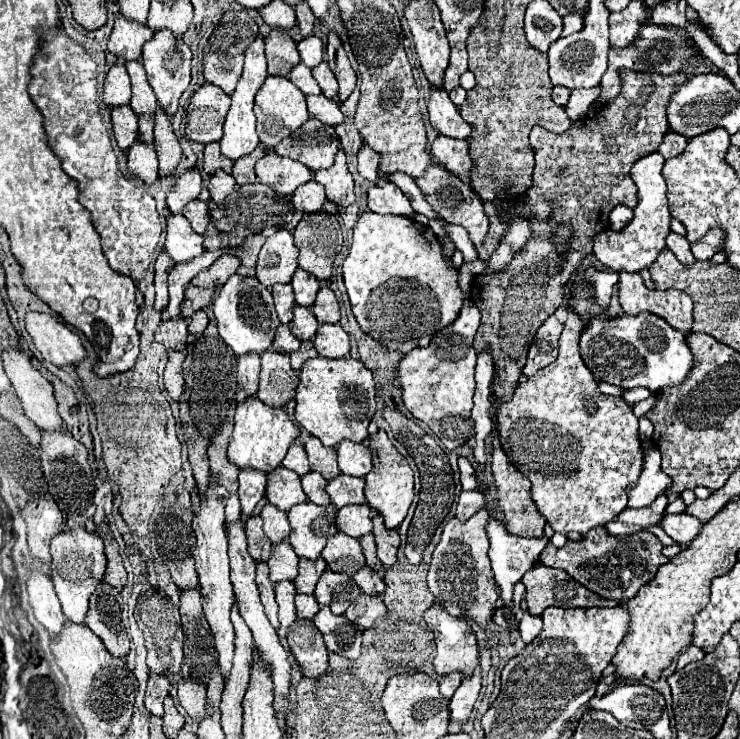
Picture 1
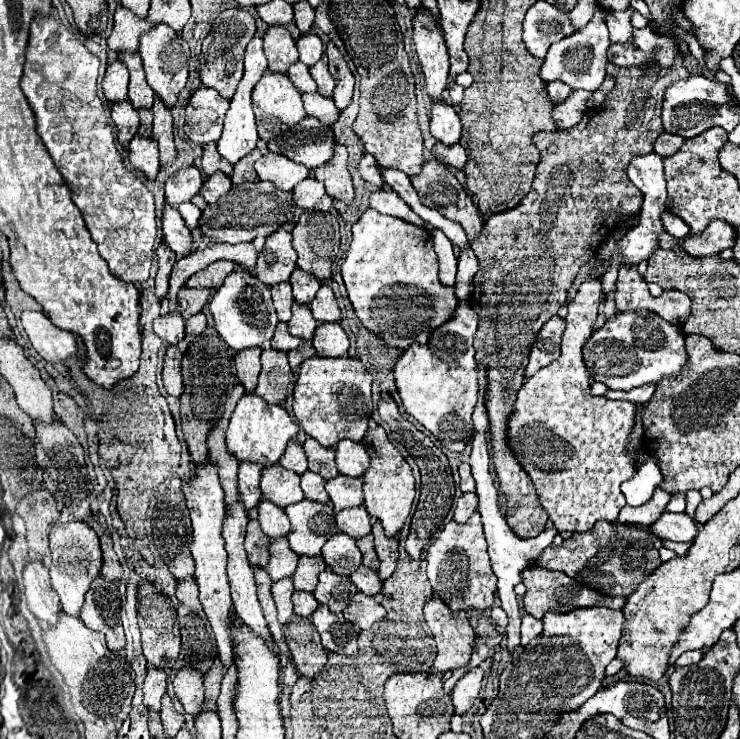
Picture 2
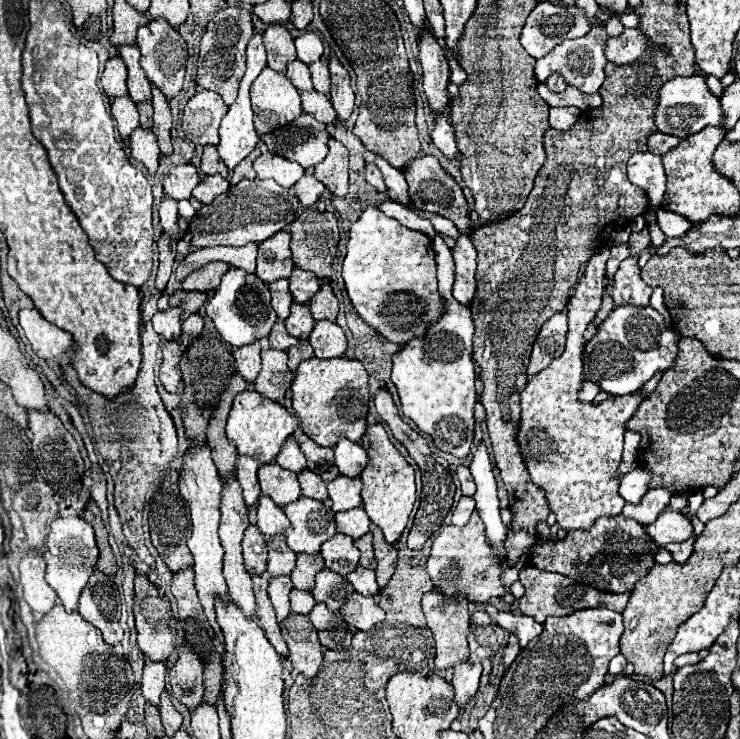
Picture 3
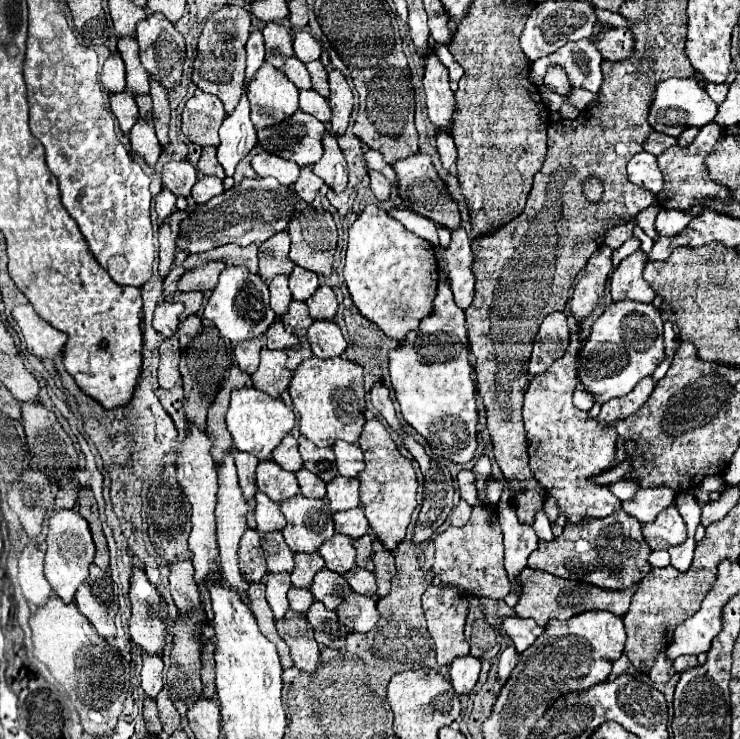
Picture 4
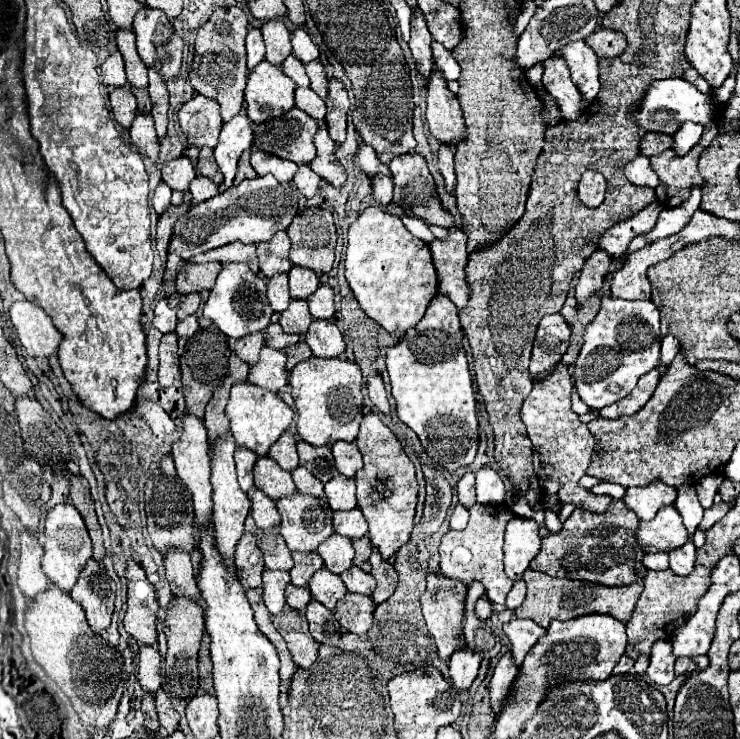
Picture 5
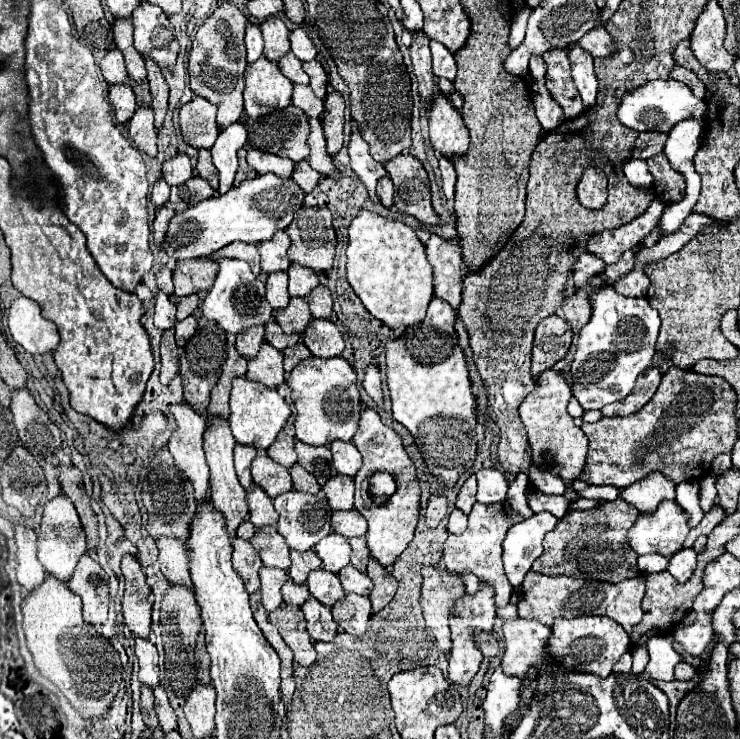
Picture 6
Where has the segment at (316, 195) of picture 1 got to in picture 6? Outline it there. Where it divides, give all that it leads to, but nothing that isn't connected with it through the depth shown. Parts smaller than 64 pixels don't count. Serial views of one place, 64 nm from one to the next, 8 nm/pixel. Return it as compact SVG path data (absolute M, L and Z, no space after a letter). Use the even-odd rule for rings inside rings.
M298 162L296 168L294 168L294 174L292 174L292 180L294 180L306 194L310 194L310 192L318 186L320 178L322 178L322 176L320 176L316 170L312 170L308 162Z

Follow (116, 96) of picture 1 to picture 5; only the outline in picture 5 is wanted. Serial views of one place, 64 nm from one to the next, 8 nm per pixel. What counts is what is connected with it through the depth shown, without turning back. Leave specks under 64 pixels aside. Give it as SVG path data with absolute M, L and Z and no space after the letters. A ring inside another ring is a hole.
M120 52L110 54L110 56L104 60L104 64L102 64L100 68L102 68L102 78L104 78L104 84L106 84L108 90L116 90L116 88L126 86L124 60L122 60Z

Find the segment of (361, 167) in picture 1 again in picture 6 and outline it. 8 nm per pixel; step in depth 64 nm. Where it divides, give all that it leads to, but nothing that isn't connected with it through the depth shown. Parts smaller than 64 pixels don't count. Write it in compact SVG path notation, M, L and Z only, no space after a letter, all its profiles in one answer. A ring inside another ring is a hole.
M388 176L380 178L378 180L378 188L376 188L376 194L382 202L382 206L392 206L392 196L394 196L394 186L392 186L392 180Z

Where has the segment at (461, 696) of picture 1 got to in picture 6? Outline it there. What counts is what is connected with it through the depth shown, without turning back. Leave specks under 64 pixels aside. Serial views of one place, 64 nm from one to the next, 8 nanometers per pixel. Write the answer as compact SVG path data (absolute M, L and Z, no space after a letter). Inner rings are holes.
M482 584L482 588L474 594L468 596L464 594L456 606L454 606L456 614L450 620L450 630L452 630L452 650L450 650L450 660L448 660L448 680L452 684L458 686L468 686L472 682L472 678L476 676L480 662L482 662L482 652L476 648L472 634L478 630L492 630L494 626L494 618L496 618L496 604L494 604L494 592L488 584Z

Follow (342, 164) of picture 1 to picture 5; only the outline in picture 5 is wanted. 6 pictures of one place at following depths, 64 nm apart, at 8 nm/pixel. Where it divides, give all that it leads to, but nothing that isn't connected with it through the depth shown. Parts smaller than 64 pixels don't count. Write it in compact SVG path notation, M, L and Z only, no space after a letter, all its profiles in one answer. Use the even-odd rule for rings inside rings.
M324 122L320 124L320 130L316 134L314 144L318 148L318 156L316 156L316 160L310 162L310 168L318 176L322 176L326 182L330 182L332 186L336 186L336 188L344 186L344 182L346 182L346 170L344 170L344 166L338 162L338 158L334 154L336 144L328 136L328 130L326 130L326 124Z

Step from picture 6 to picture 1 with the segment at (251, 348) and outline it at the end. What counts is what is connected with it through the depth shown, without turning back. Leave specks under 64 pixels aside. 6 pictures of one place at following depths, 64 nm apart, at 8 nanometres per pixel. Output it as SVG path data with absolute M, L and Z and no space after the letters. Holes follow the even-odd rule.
M258 354L240 356L238 358L238 386L248 396L256 396L258 376L260 376L260 356Z

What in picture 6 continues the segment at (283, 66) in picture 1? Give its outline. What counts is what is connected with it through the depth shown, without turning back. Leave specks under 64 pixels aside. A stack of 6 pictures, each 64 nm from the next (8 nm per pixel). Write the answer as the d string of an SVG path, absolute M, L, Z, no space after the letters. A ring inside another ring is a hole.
M272 16L268 18L262 26L262 36L264 36L264 56L278 64L278 60L282 56L286 56L290 52L290 40L288 40L288 28L284 26L284 22L278 18L278 16Z

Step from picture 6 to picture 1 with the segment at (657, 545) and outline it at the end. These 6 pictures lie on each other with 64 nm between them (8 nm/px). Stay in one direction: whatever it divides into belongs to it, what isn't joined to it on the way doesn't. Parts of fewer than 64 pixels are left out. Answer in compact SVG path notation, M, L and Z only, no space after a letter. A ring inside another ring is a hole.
M686 512L682 514L666 514L660 526L666 530L666 534L680 542L680 544L690 544L702 530L702 522Z

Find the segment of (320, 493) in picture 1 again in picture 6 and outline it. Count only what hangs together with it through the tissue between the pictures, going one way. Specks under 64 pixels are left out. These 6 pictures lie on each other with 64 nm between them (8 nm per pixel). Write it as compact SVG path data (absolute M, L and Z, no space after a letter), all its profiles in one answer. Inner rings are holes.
M294 464L290 468L290 476L292 476L292 482L294 482L294 488L300 490L300 492L308 492L308 494L318 494L320 492L320 484L318 480L306 472L300 464Z

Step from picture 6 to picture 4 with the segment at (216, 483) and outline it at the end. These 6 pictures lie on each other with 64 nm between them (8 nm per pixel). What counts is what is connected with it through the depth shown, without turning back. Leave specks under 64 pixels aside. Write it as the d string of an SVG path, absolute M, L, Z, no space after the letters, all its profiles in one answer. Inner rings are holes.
M226 456L224 464L218 466L218 506L216 506L216 528L218 528L218 546L220 546L220 570L222 578L228 582L230 588L238 592L238 596L248 602L248 582L244 582L244 576L238 568L238 542L248 528L246 524L246 500L242 498L242 490L238 486L238 476L236 476L236 466L234 458Z

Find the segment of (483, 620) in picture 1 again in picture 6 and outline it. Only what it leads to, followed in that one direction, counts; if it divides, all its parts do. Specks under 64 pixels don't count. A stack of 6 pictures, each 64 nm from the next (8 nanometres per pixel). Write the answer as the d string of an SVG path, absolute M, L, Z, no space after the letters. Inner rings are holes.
M476 502L472 512L468 514L468 528L462 534L450 534L448 540L444 542L444 552L442 552L442 564L448 572L472 572L476 574L482 582L490 584L494 588L494 600L498 608L504 608L508 604L508 598L512 594L512 586L508 584L508 578L504 574L502 561L502 543L508 528L516 522L524 520L518 512L510 510L506 502L498 504L480 504Z

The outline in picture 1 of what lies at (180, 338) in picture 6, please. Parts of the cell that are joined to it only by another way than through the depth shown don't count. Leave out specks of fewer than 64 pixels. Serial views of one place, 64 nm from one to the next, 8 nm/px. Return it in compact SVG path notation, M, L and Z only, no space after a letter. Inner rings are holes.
M198 310L196 314L192 314L188 332L194 334L194 336L198 336L198 334L202 334L206 330L206 326L208 326L208 314L204 310Z

